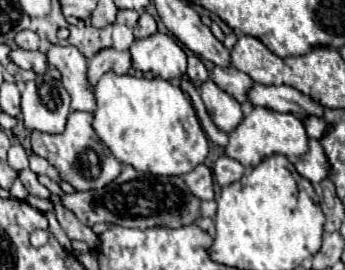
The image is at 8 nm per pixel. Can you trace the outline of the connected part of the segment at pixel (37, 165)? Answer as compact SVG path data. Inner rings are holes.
M30 154L30 170L34 172L34 174L46 174L48 178L52 178L54 182L58 182L60 180L60 176L56 174L56 170L48 164L48 160L46 158L42 158L42 156L38 156L38 154Z

